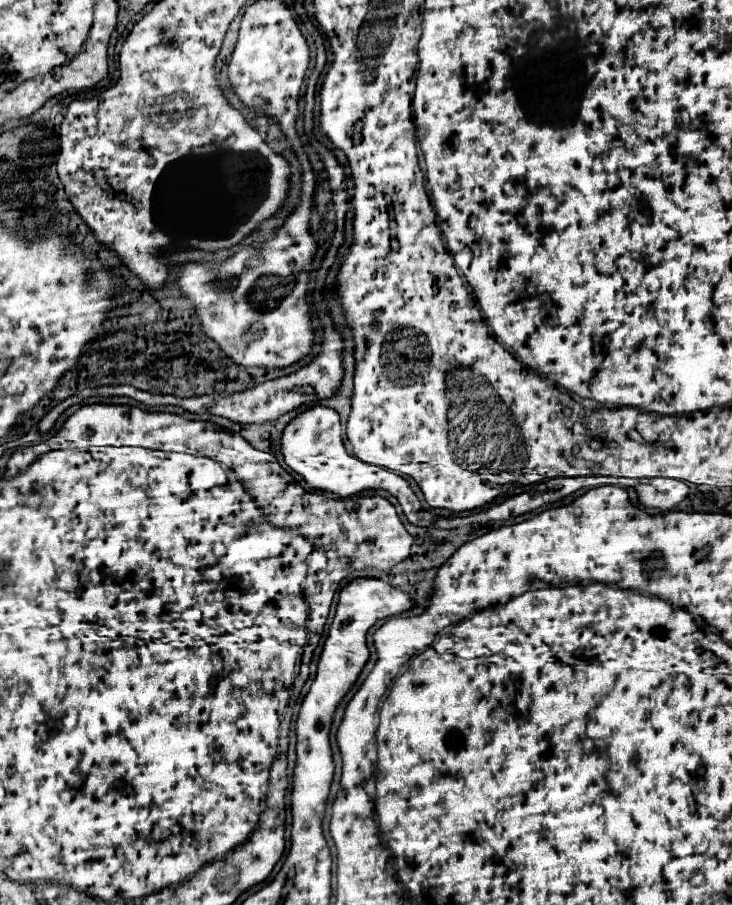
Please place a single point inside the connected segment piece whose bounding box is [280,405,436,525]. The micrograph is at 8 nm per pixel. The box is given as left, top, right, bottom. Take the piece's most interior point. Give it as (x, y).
(311, 444)

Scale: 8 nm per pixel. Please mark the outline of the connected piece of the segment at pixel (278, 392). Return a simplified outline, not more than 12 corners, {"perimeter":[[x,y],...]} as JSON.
{"perimeter":[[324,331],[322,351],[298,371],[232,395],[176,397],[106,385],[144,405],[210,411],[266,423],[332,397],[342,381],[342,339]]}

